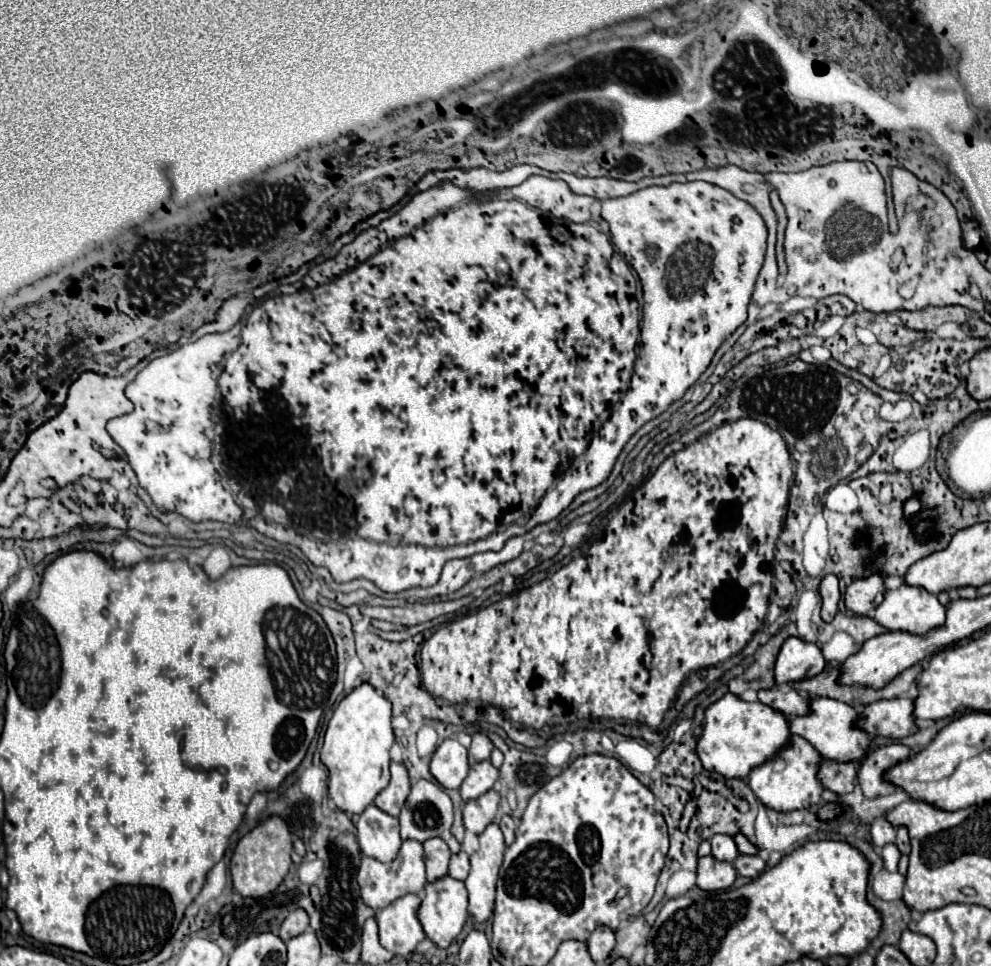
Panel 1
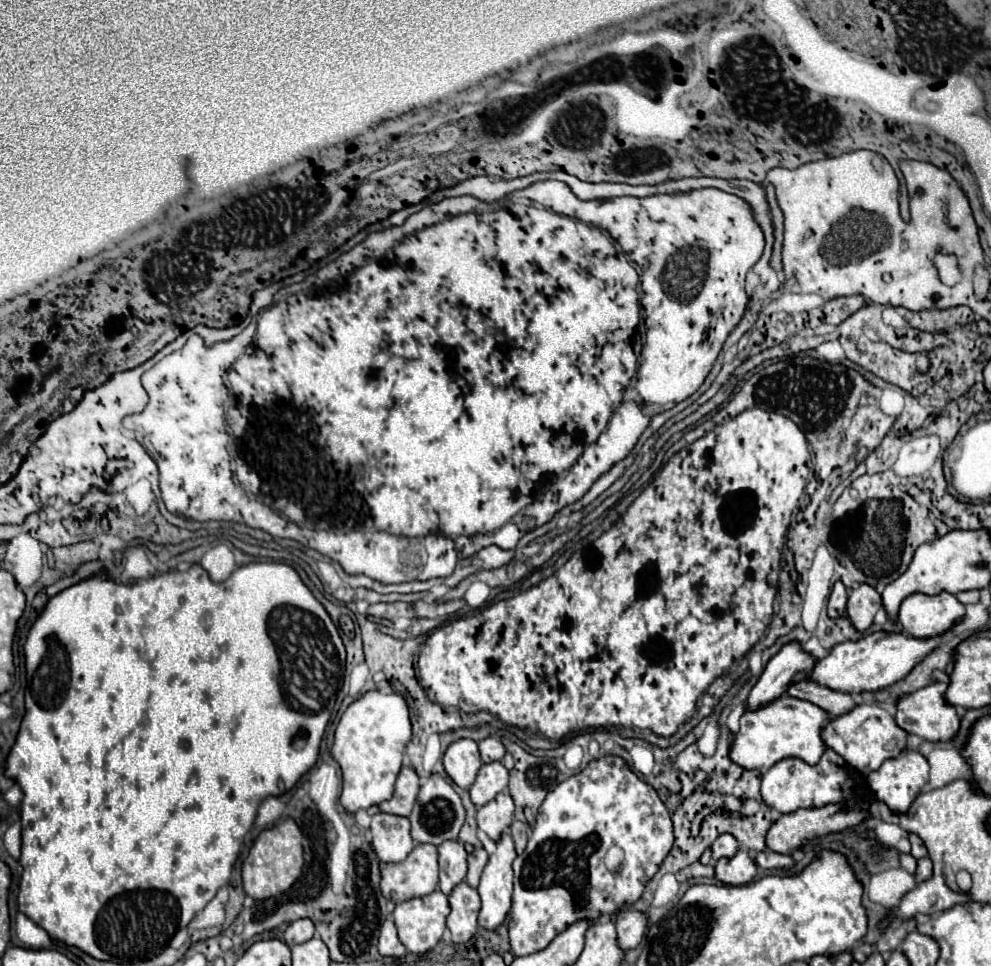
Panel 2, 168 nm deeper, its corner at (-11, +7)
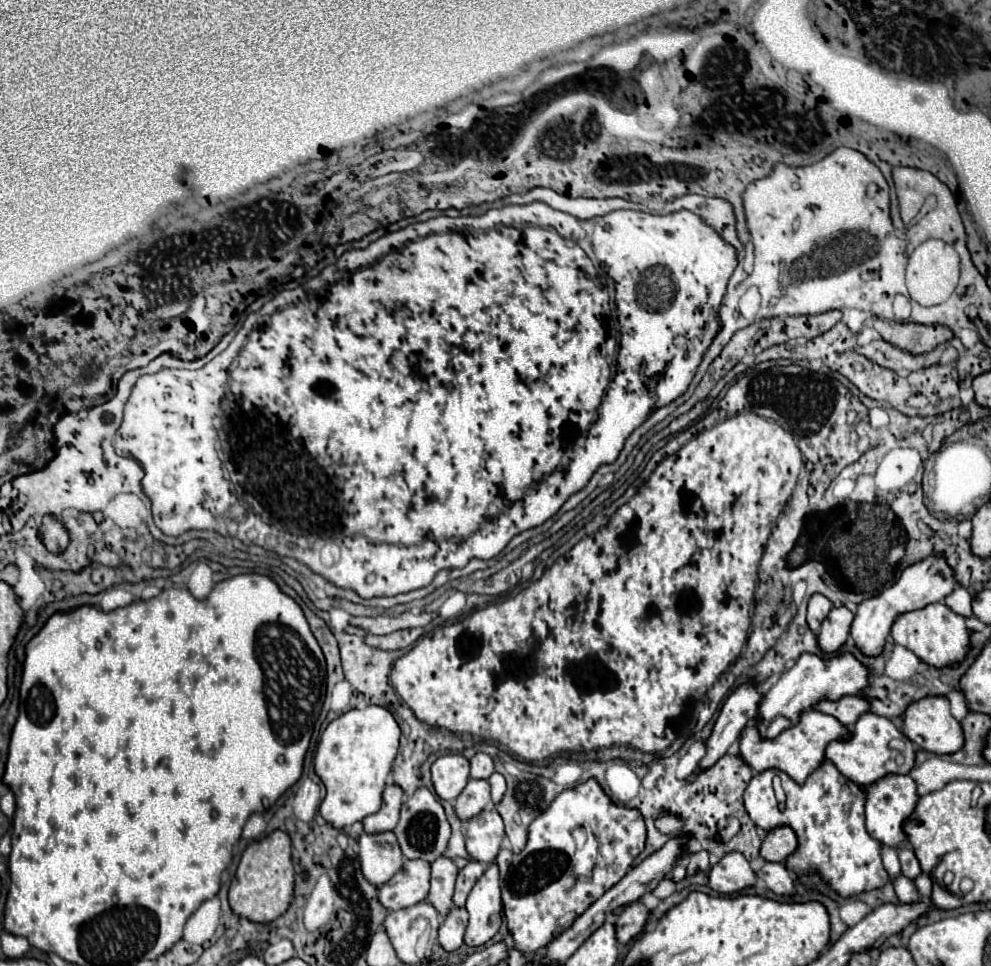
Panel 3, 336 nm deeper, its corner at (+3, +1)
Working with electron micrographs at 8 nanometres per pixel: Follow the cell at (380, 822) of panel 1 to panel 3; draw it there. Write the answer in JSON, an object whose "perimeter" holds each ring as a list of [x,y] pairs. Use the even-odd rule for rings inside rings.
{"perimeter":[[[391,831],[385,833],[361,833],[359,835],[359,861],[363,875],[375,887],[383,885],[401,869],[403,853],[397,845],[397,837]]]}

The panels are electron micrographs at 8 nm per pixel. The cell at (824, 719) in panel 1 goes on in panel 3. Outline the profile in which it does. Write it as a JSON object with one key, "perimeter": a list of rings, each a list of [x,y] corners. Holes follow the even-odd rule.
{"perimeter":[[[863,713],[849,731],[851,735],[847,739],[835,739],[825,747],[825,759],[829,759],[853,783],[867,787],[873,781],[885,777],[887,773],[909,773],[909,769],[913,767],[913,761],[915,761],[913,743],[887,717],[879,717],[875,713]],[[891,739],[903,739],[905,751],[889,749]],[[899,755],[903,757],[903,763],[897,763]]]}

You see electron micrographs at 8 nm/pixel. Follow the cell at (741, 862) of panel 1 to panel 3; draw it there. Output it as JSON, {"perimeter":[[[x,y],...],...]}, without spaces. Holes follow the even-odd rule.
{"perimeter":[[[765,861],[763,867],[757,871],[757,877],[761,881],[765,881],[765,885],[779,895],[791,895],[795,891],[795,885],[785,869],[783,863],[769,863]]]}

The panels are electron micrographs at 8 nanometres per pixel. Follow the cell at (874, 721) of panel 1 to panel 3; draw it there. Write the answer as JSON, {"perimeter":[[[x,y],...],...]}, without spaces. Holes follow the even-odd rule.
{"perimeter":[[[943,695],[923,697],[905,709],[901,719],[903,719],[903,735],[907,739],[911,739],[919,749],[925,749],[925,751],[931,751],[937,755],[955,753],[957,749],[961,749],[961,741],[963,741],[961,725],[959,725],[959,721],[953,719],[947,697],[943,697]]]}

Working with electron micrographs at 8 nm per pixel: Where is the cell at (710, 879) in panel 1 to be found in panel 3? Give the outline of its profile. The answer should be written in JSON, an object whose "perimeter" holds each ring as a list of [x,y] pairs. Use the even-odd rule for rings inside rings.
{"perimeter":[[[727,853],[709,871],[709,887],[717,893],[737,893],[755,883],[755,873],[741,853]]]}

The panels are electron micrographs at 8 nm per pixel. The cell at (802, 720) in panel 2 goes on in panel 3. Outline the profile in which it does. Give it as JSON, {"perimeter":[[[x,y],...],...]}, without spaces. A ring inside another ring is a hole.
{"perimeter":[[[807,709],[801,713],[801,719],[797,725],[781,731],[775,739],[765,739],[759,733],[757,725],[747,725],[739,737],[739,757],[755,771],[767,771],[767,769],[781,769],[787,775],[791,775],[797,783],[803,783],[807,775],[821,765],[825,759],[823,751],[825,745],[833,739],[847,737],[847,727],[843,727],[835,717],[825,715],[815,709]]]}

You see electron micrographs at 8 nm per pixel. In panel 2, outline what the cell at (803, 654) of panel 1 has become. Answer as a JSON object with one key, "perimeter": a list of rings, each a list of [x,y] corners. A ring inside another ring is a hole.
{"perimeter":[[[787,643],[771,661],[765,665],[759,681],[753,685],[749,697],[747,697],[747,711],[755,711],[759,707],[765,707],[767,703],[773,703],[783,693],[787,693],[787,687],[791,683],[799,683],[809,677],[813,665],[817,663],[815,657],[805,653],[799,643]]]}

